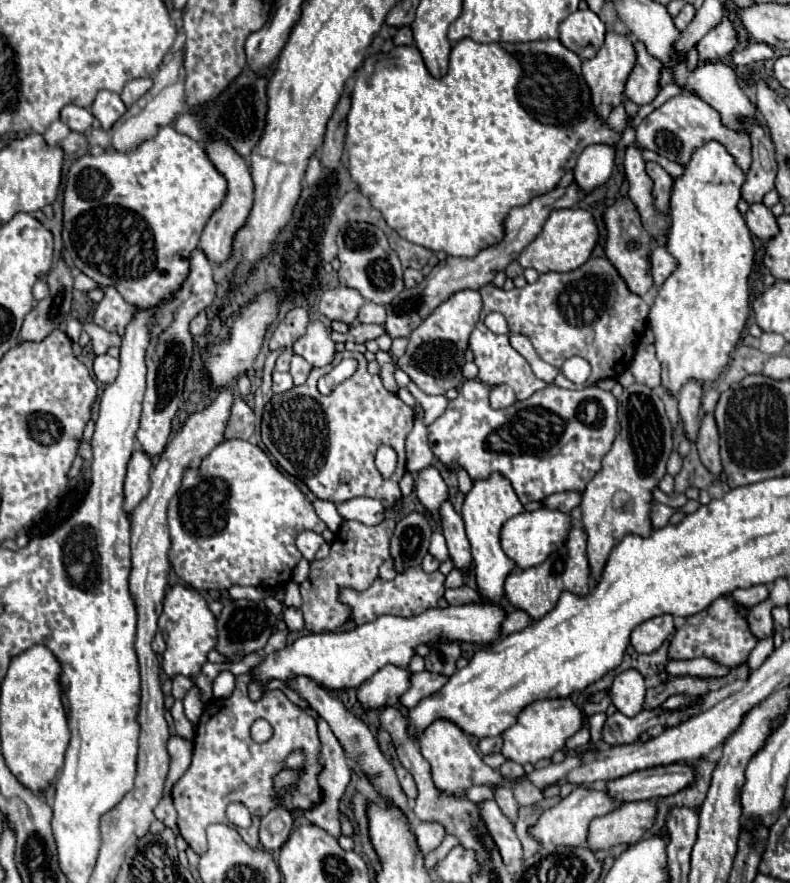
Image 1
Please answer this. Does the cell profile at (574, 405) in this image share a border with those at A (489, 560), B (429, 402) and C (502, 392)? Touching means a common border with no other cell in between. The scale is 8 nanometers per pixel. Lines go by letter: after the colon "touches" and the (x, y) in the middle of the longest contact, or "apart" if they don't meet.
A: touches (507, 480)
B: touches (440, 414)
C: touches (493, 407)

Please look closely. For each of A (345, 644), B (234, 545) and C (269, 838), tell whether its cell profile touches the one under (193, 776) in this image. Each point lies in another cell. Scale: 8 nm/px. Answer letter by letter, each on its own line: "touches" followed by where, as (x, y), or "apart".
A: touches (248, 688)
B: apart
C: touches (259, 823)

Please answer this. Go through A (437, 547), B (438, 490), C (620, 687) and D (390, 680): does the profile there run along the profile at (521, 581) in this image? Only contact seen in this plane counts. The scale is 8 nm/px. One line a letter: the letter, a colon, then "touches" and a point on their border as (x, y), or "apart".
A: apart
B: apart
C: apart
D: apart

